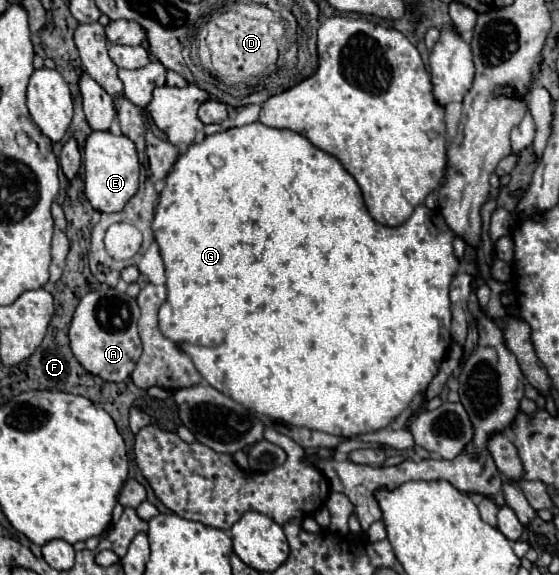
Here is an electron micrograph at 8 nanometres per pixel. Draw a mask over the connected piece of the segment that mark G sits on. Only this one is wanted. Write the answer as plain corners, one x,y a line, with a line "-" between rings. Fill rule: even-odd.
250,123
210,135
202,143
190,145
188,153
178,157
174,171
166,177
166,187
160,193
152,221
152,231
166,265
168,289
168,299
160,307
160,331
190,355
208,385
232,397
246,409
288,425
342,437
384,429
410,407
420,391
426,389
446,355
446,345
450,343
450,333
446,329
450,327
448,287
458,269
458,259
452,249
452,229
448,229
444,221
442,225
436,225
436,217
440,215
418,205
410,219
400,227
376,223
366,211
358,183
340,161
290,129
272,129
262,123

